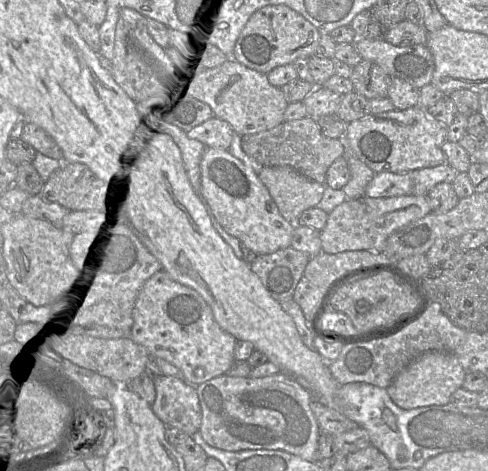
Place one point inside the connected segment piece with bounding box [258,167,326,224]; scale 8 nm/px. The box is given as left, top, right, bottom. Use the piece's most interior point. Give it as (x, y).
(293, 193)

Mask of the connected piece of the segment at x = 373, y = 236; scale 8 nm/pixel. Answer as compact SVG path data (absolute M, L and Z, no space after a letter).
M426 195L347 199L328 214L328 221L320 231L322 252L336 254L365 250L383 252L387 239L397 230L431 213Z

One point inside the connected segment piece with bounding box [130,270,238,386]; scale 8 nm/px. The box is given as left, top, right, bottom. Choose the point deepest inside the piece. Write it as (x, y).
(172, 321)

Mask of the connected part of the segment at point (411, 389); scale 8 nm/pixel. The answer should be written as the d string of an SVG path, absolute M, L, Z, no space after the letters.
M429 351L405 367L386 389L392 401L401 409L442 406L451 402L455 391L463 386L466 371L453 353Z

